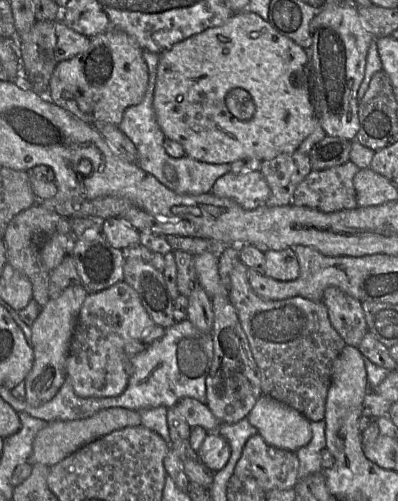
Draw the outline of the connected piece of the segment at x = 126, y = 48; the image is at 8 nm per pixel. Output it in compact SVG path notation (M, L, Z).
M117 30L90 39L85 51L58 62L45 98L88 124L103 122L119 126L125 110L139 104L147 90L149 73L143 49L126 33Z

